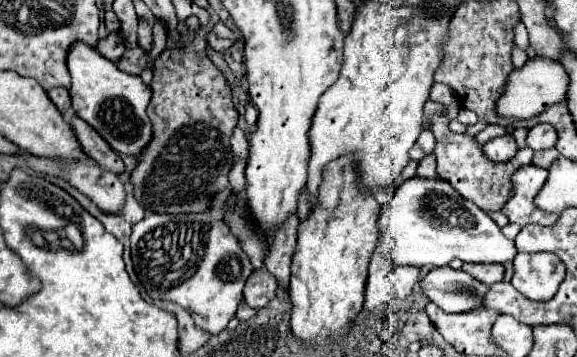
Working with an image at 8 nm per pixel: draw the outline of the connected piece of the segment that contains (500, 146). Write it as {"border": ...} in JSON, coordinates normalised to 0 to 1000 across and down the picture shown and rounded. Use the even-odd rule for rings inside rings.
{"border":[[[887,378],[856,384],[839,406],[839,429],[853,451],[880,451],[894,434],[894,423],[898,423],[898,401]]]}

